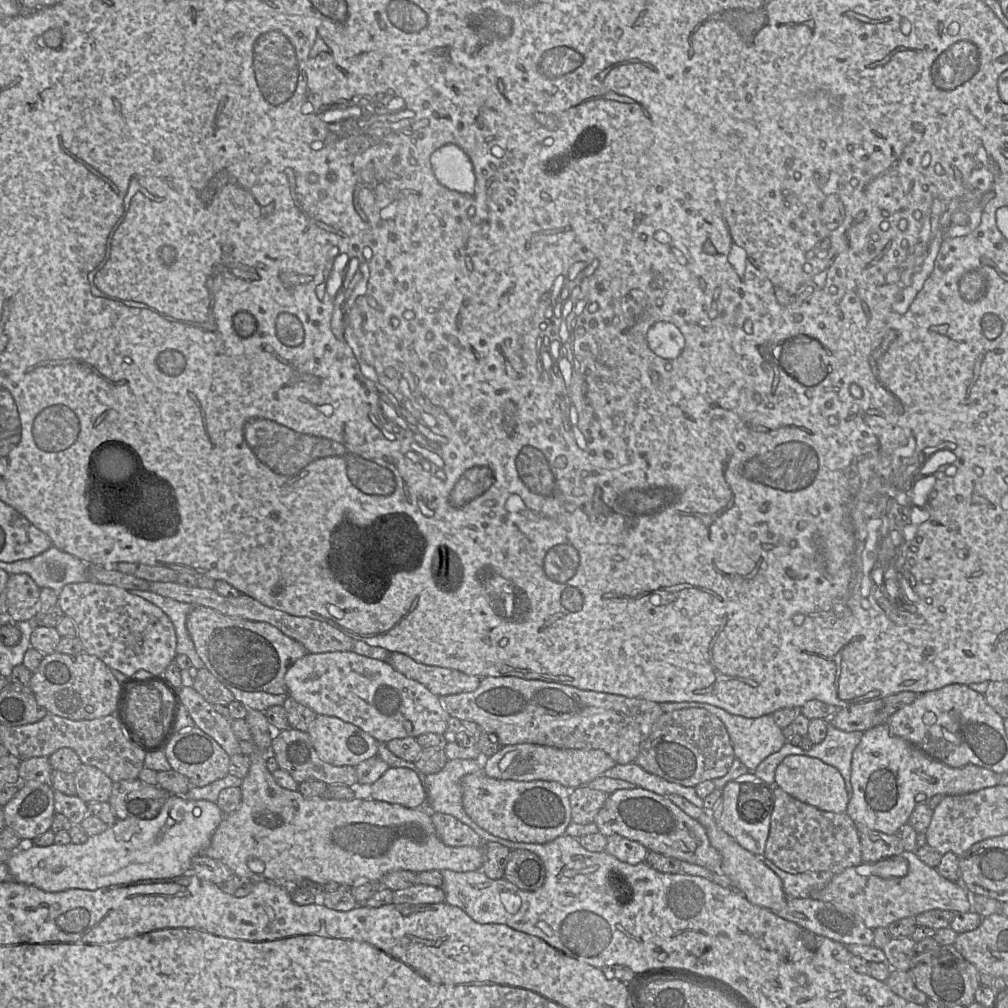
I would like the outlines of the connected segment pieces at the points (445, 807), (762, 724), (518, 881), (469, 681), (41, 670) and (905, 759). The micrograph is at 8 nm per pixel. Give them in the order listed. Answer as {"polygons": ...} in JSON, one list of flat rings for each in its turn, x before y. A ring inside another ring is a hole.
{"polygons":[[[453,759,446,762,441,771,426,775,425,808,431,813,449,814,473,829,483,842,501,839,478,826,464,811,461,780,464,776,482,772,478,759]],[[696,701,663,702,659,704,664,713,684,708,703,708,718,717,724,724,729,735,735,758,747,768,748,772,753,772,766,757,780,750,786,743,786,738,782,734,782,729,775,724,772,715,764,715,758,718,746,718,729,714,723,709,708,703]],[[524,849,511,850,504,878,521,890,538,890,545,882,546,870,542,860]],[[393,652,387,659,396,671,424,685,431,693,443,698,447,695,473,692,481,678,469,676,455,669,418,663,406,654]],[[53,652,44,656,39,667,32,673,29,687,37,703,48,714,70,720,93,720,114,715,121,690,120,682,111,669,98,657,82,652,68,655]],[[886,724,863,732,853,751,851,761,851,786,846,814,857,829,865,826,871,830,895,835,908,822,919,803,927,803,934,795,962,795,999,784,1000,775,990,769,968,764,953,768,931,758,904,739,891,734]]]}

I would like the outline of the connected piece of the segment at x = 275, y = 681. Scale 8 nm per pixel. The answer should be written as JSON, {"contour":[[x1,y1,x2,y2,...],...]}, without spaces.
{"contour":[[206,606,193,608,186,628,205,668,227,688,245,692,287,695,284,676,288,668,309,653,302,644,267,622,231,617]]}

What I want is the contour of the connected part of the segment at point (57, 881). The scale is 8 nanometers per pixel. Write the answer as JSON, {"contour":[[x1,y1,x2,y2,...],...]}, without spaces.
{"contour":[[170,794,154,819,145,820,136,817,118,819,104,832,89,836,82,844,52,844,47,847,24,844,13,852,6,864,11,880,35,886,46,892,60,892,72,888,96,890,138,880,176,879,189,874,193,858,202,855,210,845,212,835,223,818,223,812,214,802,189,800,185,796]]}

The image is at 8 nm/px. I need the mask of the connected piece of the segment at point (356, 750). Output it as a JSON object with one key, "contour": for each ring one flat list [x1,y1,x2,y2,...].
{"contour":[[318,715,307,731,319,757,333,766,357,766,378,753,379,742,351,723]]}

